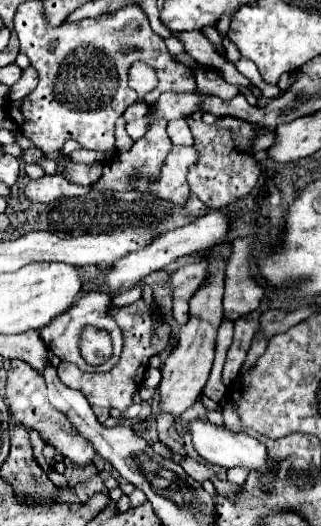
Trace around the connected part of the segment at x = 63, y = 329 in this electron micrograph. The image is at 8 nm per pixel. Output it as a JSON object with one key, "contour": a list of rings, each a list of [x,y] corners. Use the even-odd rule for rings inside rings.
{"contour":[[[96,291],[84,293],[82,297],[78,297],[76,303],[74,303],[68,311],[64,311],[62,315],[54,317],[48,325],[44,325],[42,329],[38,329],[38,333],[40,333],[42,341],[44,341],[44,345],[46,345],[54,355],[58,355],[62,361],[70,361],[70,363],[78,365],[82,371],[92,371],[92,373],[94,373],[94,371],[108,371],[108,369],[112,369],[112,367],[116,365],[116,359],[120,357],[120,351],[122,351],[122,333],[120,333],[120,327],[116,325],[116,321],[112,321],[112,317],[108,315],[110,299],[112,299],[112,295],[96,293]],[[86,325],[92,325],[92,327],[96,327],[96,329],[102,329],[102,331],[106,331],[106,333],[112,337],[112,355],[110,355],[110,359],[108,359],[106,363],[102,363],[102,365],[88,365],[88,363],[84,361],[84,357],[80,355],[80,335],[82,335],[82,329],[84,329]]]}

